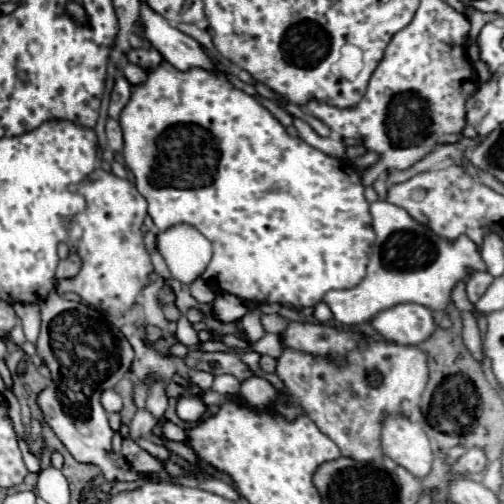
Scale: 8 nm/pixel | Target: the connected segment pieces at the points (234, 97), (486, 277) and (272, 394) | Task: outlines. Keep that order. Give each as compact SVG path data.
M162 60L162 64L148 72L146 82L132 86L132 94L128 104L120 114L120 126L124 134L124 162L136 180L138 192L148 200L148 214L152 216L158 230L166 230L174 224L188 222L196 226L214 246L214 256L202 274L202 278L220 292L230 292L244 302L278 302L292 306L316 306L328 290L344 290L354 288L366 276L366 264L370 258L370 246L376 238L372 230L372 216L368 210L368 202L364 198L364 186L360 180L360 170L346 158L332 158L302 138L294 138L286 132L286 128L250 94L234 88L224 76L214 76L204 68L190 68L186 72L174 68L170 62Z
M476 272L476 274L472 274L472 278L468 280L468 284L466 284L466 294L468 294L468 298L472 300L472 302L478 302L480 300L480 296L486 292L486 288L492 284L492 276L488 274L488 272Z
M252 376L250 380L246 380L240 388L240 398L252 408L263 410L271 405L276 399L276 390L274 386L260 376Z

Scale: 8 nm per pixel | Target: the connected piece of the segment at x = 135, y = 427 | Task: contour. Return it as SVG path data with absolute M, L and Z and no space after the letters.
M138 410L130 422L130 432L128 432L128 438L130 440L140 440L142 436L150 436L154 426L158 424L158 420L148 412L148 410Z

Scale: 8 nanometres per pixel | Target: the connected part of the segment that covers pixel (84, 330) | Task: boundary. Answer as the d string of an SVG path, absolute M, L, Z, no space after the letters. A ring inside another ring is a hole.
M56 292L40 304L40 320L42 328L36 340L36 352L52 374L50 386L46 386L36 398L36 404L44 414L44 422L52 428L74 460L100 466L108 482L136 482L140 474L132 472L110 448L114 432L108 424L108 414L100 404L100 394L128 374L134 358L132 346L100 310L82 302L64 300Z

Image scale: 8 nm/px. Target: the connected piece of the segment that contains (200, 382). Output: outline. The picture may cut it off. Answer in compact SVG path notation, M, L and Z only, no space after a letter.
M192 372L190 374L190 382L192 384L196 384L198 388L202 388L202 390L210 390L212 388L212 380L214 380L214 376L212 374L208 374L208 372Z

